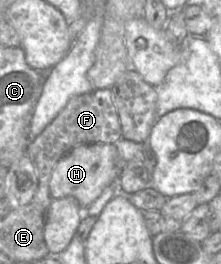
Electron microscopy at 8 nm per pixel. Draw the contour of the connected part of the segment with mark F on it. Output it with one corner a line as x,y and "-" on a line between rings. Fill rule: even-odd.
110,89
92,90
69,99
65,107
32,141
26,153
35,165
38,187
31,202
47,211
52,203
49,183
54,167
69,150
87,144
115,144
122,139
120,120

